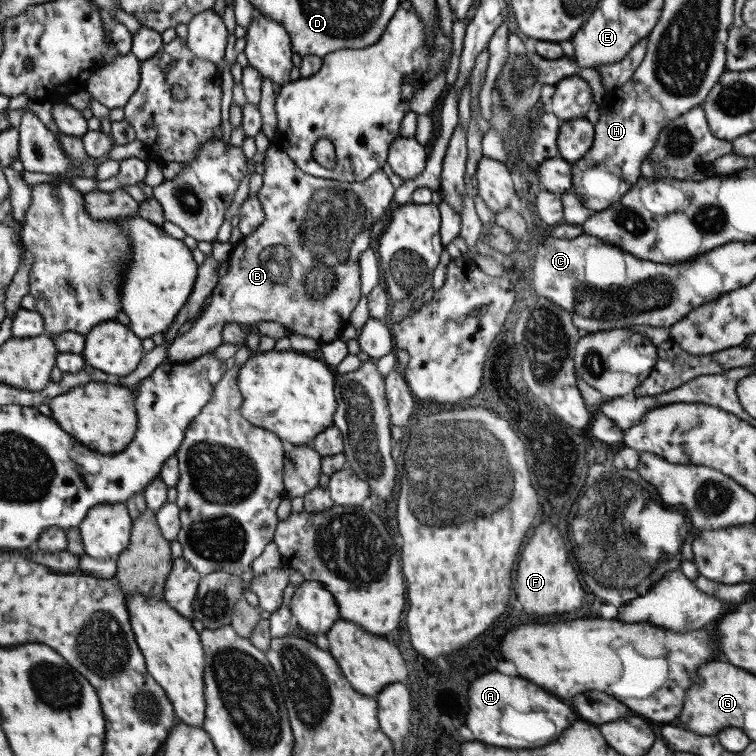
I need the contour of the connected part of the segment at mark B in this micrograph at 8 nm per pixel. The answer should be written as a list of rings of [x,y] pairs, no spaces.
[[[273,145],[265,151],[262,164],[263,185],[255,196],[263,210],[263,222],[251,235],[242,237],[232,246],[225,275],[218,277],[217,284],[191,327],[168,344],[164,362],[192,360],[217,348],[223,343],[221,329],[225,323],[235,323],[249,331],[255,328],[257,322],[271,320],[281,324],[288,334],[301,334],[319,344],[329,344],[338,340],[360,300],[356,253],[367,248],[372,224],[383,216],[393,200],[394,188],[389,178],[380,170],[359,183],[314,178],[297,169],[291,159]]]

